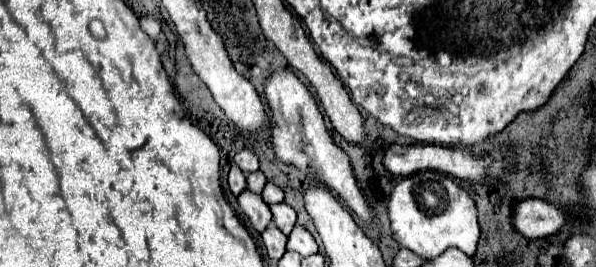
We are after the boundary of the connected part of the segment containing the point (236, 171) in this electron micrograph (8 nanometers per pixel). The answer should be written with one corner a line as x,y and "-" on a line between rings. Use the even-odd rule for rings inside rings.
231,165
231,169
229,169
229,189
231,189
233,195
239,195
241,191
247,189
245,175
243,175
243,171
237,165

